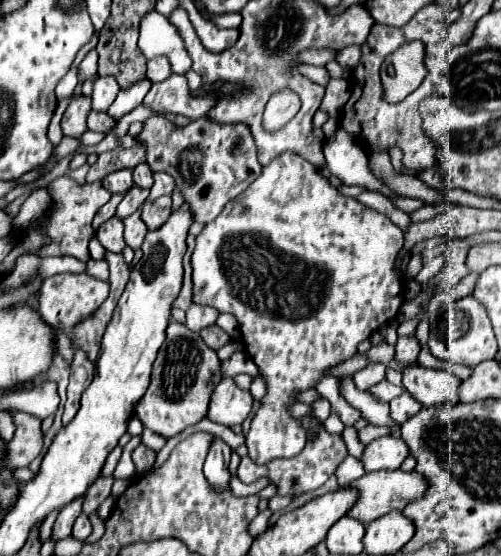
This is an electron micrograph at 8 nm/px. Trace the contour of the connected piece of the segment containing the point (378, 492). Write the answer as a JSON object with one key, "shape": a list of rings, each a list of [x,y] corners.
{"shape":[[[379,470],[379,472],[367,472],[361,478],[353,480],[347,488],[355,488],[359,498],[347,512],[351,518],[359,518],[363,524],[373,522],[375,518],[391,512],[391,510],[403,510],[411,500],[419,498],[425,494],[427,482],[423,480],[421,474],[413,472],[403,472],[403,470]]]}

